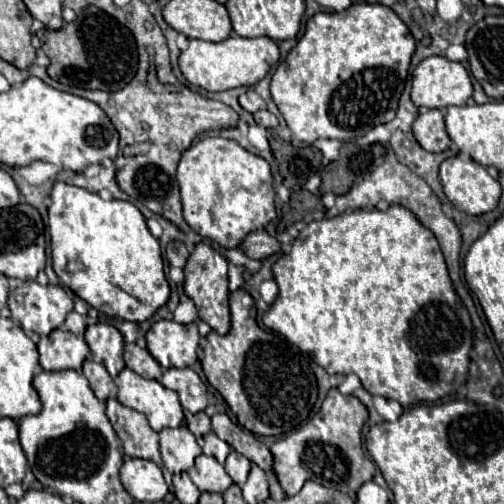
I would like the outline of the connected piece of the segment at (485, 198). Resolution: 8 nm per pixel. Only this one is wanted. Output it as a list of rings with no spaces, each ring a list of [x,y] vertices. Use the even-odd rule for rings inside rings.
[[[455,155],[445,159],[441,163],[441,181],[449,201],[469,215],[493,211],[501,197],[499,181],[469,157]]]

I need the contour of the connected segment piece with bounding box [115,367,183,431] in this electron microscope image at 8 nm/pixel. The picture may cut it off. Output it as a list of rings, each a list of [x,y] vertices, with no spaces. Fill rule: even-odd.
[[[125,367],[115,377],[115,385],[119,387],[117,399],[125,407],[143,413],[155,431],[165,427],[179,427],[183,423],[183,407],[179,403],[179,395],[163,387],[159,381],[149,381]]]

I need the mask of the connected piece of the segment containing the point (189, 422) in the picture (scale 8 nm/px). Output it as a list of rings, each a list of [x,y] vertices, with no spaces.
[[[203,411],[201,413],[195,413],[195,415],[187,415],[185,425],[189,427],[189,431],[195,437],[201,437],[201,435],[205,435],[205,433],[211,431],[211,419]]]

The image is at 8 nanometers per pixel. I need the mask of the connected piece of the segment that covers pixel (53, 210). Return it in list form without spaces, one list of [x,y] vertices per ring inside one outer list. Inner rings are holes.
[[[57,181],[53,185],[53,191],[51,191],[51,207],[49,207],[49,233],[51,233],[51,259],[53,259],[53,269],[55,273],[65,281],[65,285],[75,293],[79,295],[81,299],[85,299],[91,307],[111,315],[111,317],[121,317],[121,319],[127,319],[127,321],[135,321],[135,323],[141,323],[141,321],[147,321],[155,315],[155,311],[159,307],[163,307],[167,301],[169,301],[169,283],[165,279],[165,273],[163,273],[163,259],[161,259],[161,247],[159,247],[159,241],[151,235],[151,231],[147,229],[147,223],[145,223],[145,217],[143,213],[129,201],[121,201],[121,199],[111,199],[111,201],[105,201],[101,199],[97,193],[93,191],[87,191],[83,187],[75,187],[75,185],[69,185],[69,183],[61,183]]]

